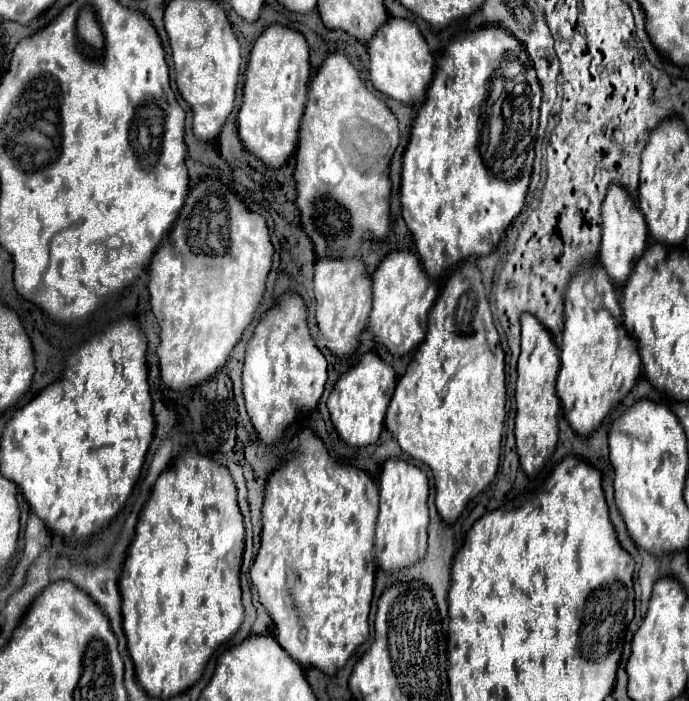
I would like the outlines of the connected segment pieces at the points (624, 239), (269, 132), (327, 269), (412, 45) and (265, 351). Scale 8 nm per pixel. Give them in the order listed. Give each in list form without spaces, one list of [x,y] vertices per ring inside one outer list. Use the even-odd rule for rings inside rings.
[[[618,184],[610,186],[608,196],[602,204],[602,242],[598,260],[614,284],[622,286],[628,280],[632,268],[636,266],[636,260],[640,260],[646,246],[648,246],[648,228],[644,224],[642,212],[636,208],[634,200],[622,186]]]
[[[280,24],[268,26],[252,46],[244,76],[244,104],[238,112],[238,136],[244,148],[266,168],[278,170],[294,156],[298,144],[298,126],[310,80],[306,38]]]
[[[318,258],[314,266],[314,296],[316,296],[316,322],[324,336],[324,346],[340,356],[348,358],[358,348],[358,338],[366,328],[372,308],[372,284],[364,276],[364,264],[356,260]]]
[[[390,18],[368,42],[368,56],[370,82],[376,90],[404,104],[422,104],[426,100],[426,90],[434,76],[434,58],[428,50],[426,40],[412,22]]]
[[[286,294],[274,310],[260,320],[246,348],[242,390],[250,424],[258,438],[266,446],[274,446],[302,412],[310,412],[318,406],[326,378],[326,358],[310,336],[306,306],[300,296]]]

